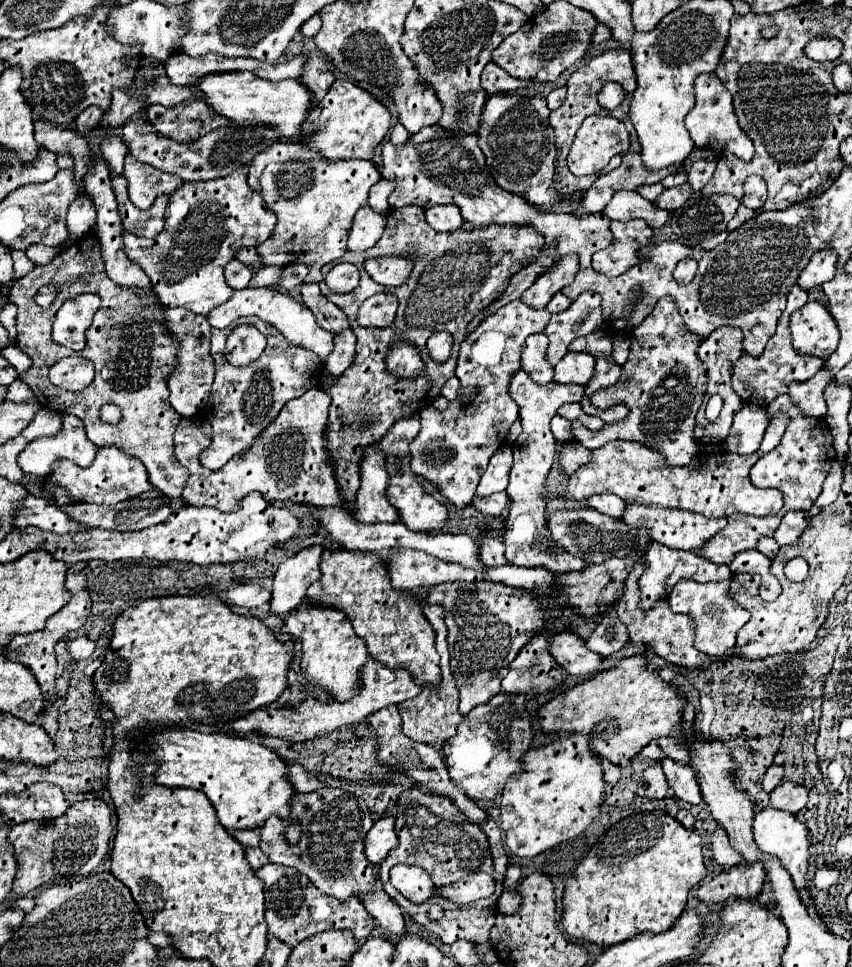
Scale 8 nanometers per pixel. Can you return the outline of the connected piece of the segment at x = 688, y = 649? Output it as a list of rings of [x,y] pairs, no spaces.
[[[631,589],[625,591],[623,597],[615,603],[615,611],[619,615],[619,619],[627,625],[629,629],[629,637],[633,643],[643,643],[647,647],[651,647],[661,659],[685,667],[685,669],[703,669],[711,663],[711,659],[707,655],[703,655],[701,651],[695,649],[693,641],[695,641],[695,621],[687,615],[681,613],[673,613],[667,607],[667,601],[657,603],[651,611],[639,611],[639,591]]]

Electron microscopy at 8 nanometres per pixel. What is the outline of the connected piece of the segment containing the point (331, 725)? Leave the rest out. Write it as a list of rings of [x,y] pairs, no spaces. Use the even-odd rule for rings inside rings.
[[[369,657],[367,665],[363,667],[363,675],[361,675],[361,691],[359,691],[359,695],[355,695],[355,699],[349,699],[347,703],[339,703],[335,699],[327,699],[323,703],[317,699],[309,699],[309,701],[303,701],[291,709],[279,707],[277,703],[273,703],[271,707],[263,707],[263,711],[253,711],[251,715],[245,715],[243,719],[237,719],[235,723],[229,723],[225,727],[235,731],[237,735],[259,731],[259,733],[265,733],[271,737],[283,737],[289,741],[307,741],[317,735],[331,733],[331,731],[339,729],[341,725],[359,723],[367,715],[379,711],[381,707],[387,707],[391,703],[403,703],[405,699],[415,697],[419,691],[421,691],[419,685],[415,685],[415,681],[411,679],[411,675],[405,669],[389,669]]]

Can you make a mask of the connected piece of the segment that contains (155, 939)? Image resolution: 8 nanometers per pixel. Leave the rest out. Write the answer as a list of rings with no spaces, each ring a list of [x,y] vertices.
[[[151,931],[151,935],[147,937],[149,939],[149,943],[153,945],[153,947],[159,947],[159,949],[165,949],[165,947],[171,947],[173,943],[171,943],[171,935],[163,935],[163,933],[153,933]]]

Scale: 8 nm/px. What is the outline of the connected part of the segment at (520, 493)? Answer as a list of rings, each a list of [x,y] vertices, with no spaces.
[[[523,369],[513,373],[509,381],[509,395],[521,407],[523,433],[513,443],[513,467],[511,467],[509,487],[507,487],[507,495],[511,497],[513,505],[507,517],[503,543],[505,543],[507,561],[519,567],[541,565],[555,573],[569,573],[569,571],[579,571],[587,565],[583,559],[573,557],[571,553],[563,551],[553,543],[546,526],[545,495],[543,495],[545,477],[551,469],[553,455],[555,455],[555,437],[549,429],[549,421],[563,403],[573,403],[573,401],[579,403],[583,391],[585,389],[579,385],[559,385],[559,383],[537,385],[529,379],[529,375]]]

